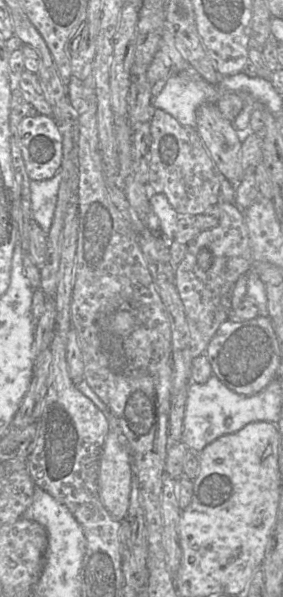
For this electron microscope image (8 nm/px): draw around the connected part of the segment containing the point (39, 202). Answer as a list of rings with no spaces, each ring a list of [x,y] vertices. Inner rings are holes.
[[[60,172],[48,180],[30,180],[32,218],[45,234],[49,233],[53,222],[62,180],[63,177]]]

